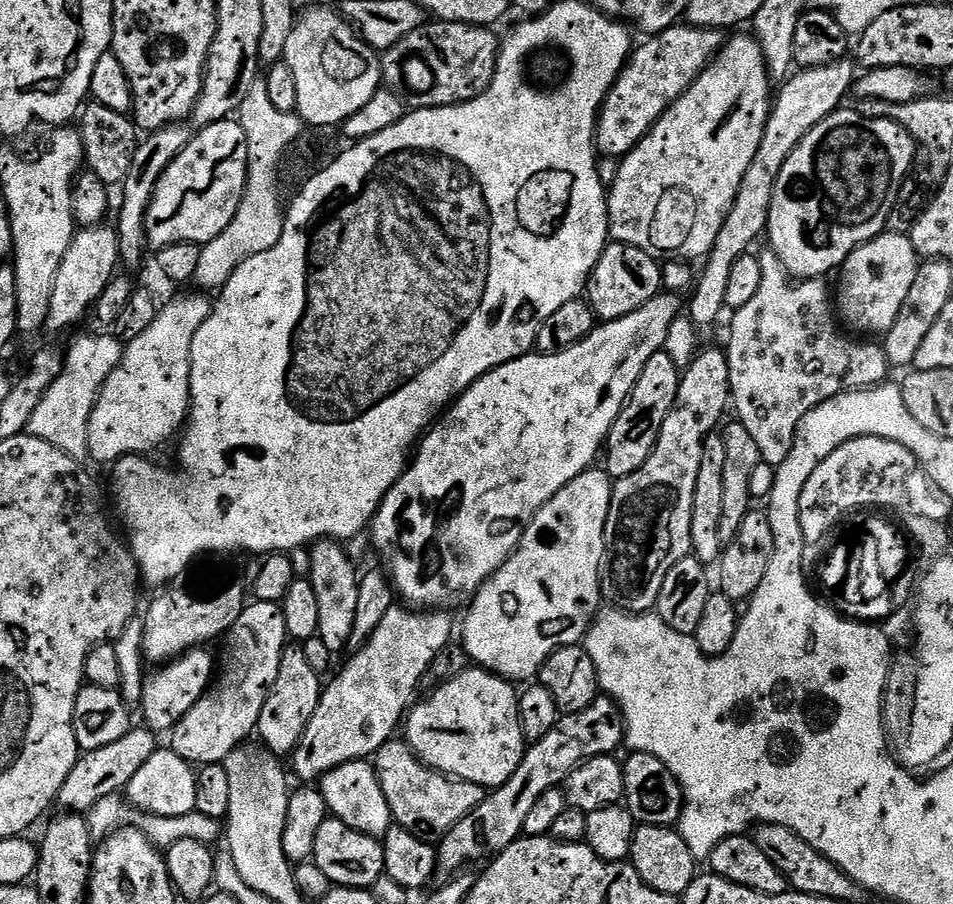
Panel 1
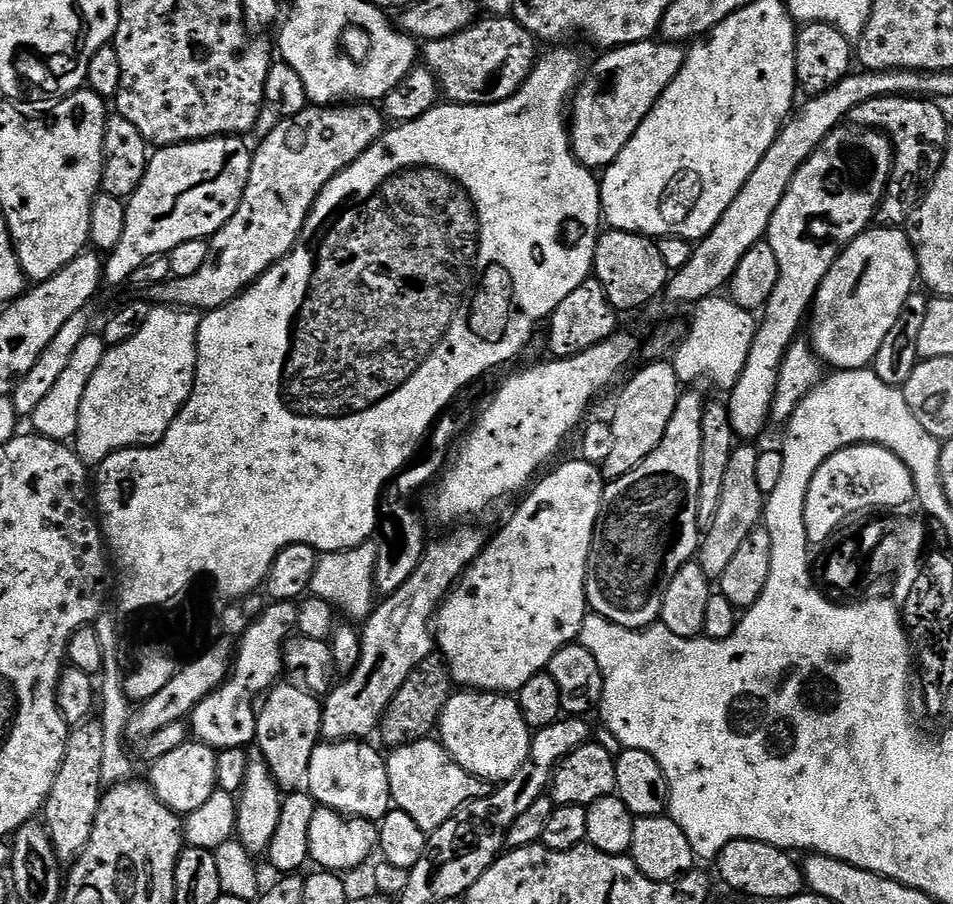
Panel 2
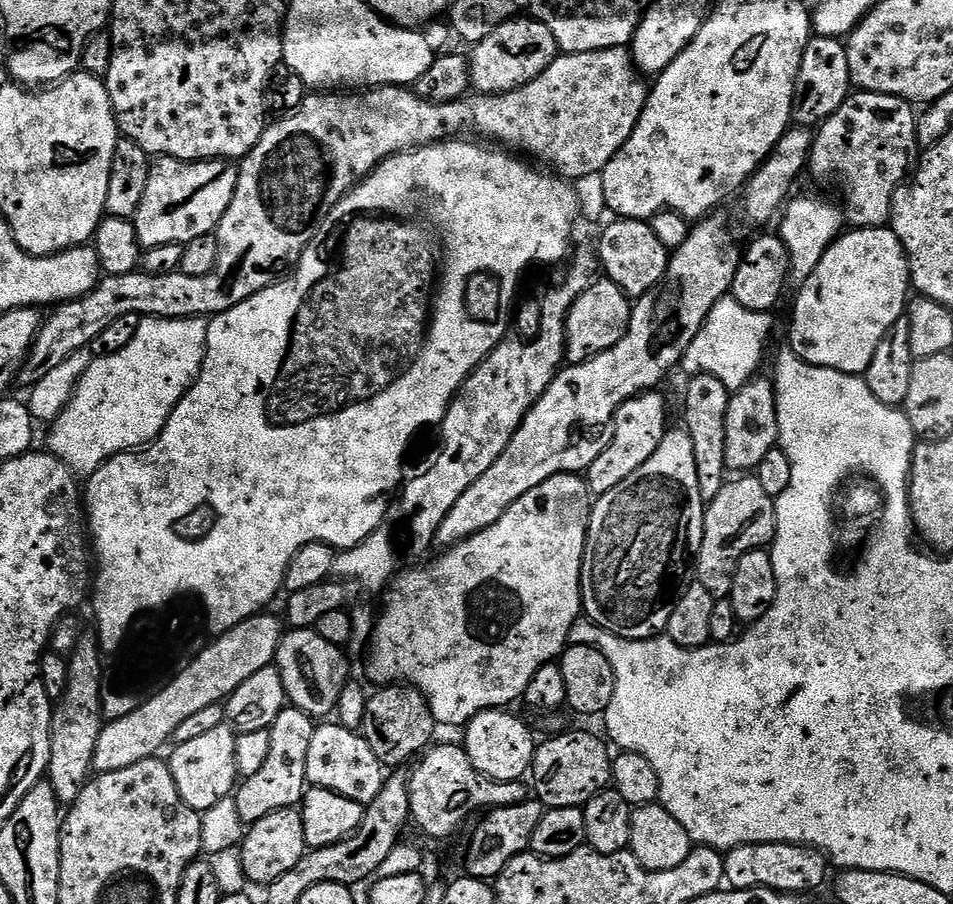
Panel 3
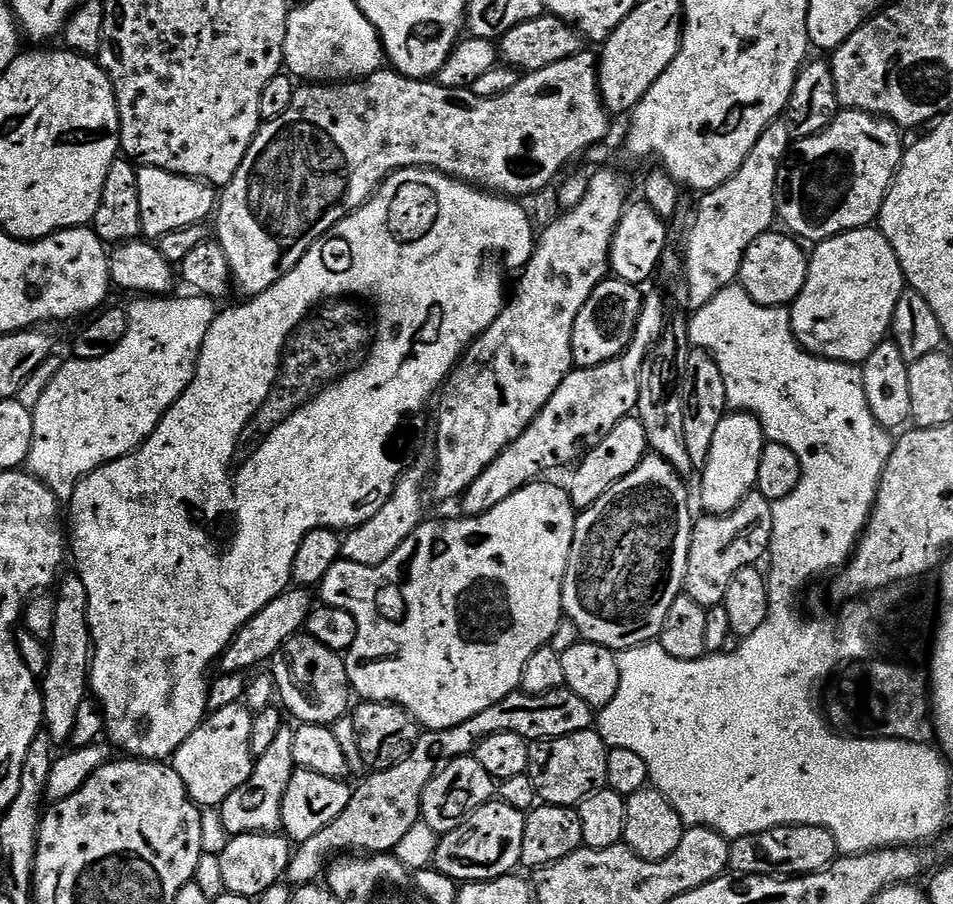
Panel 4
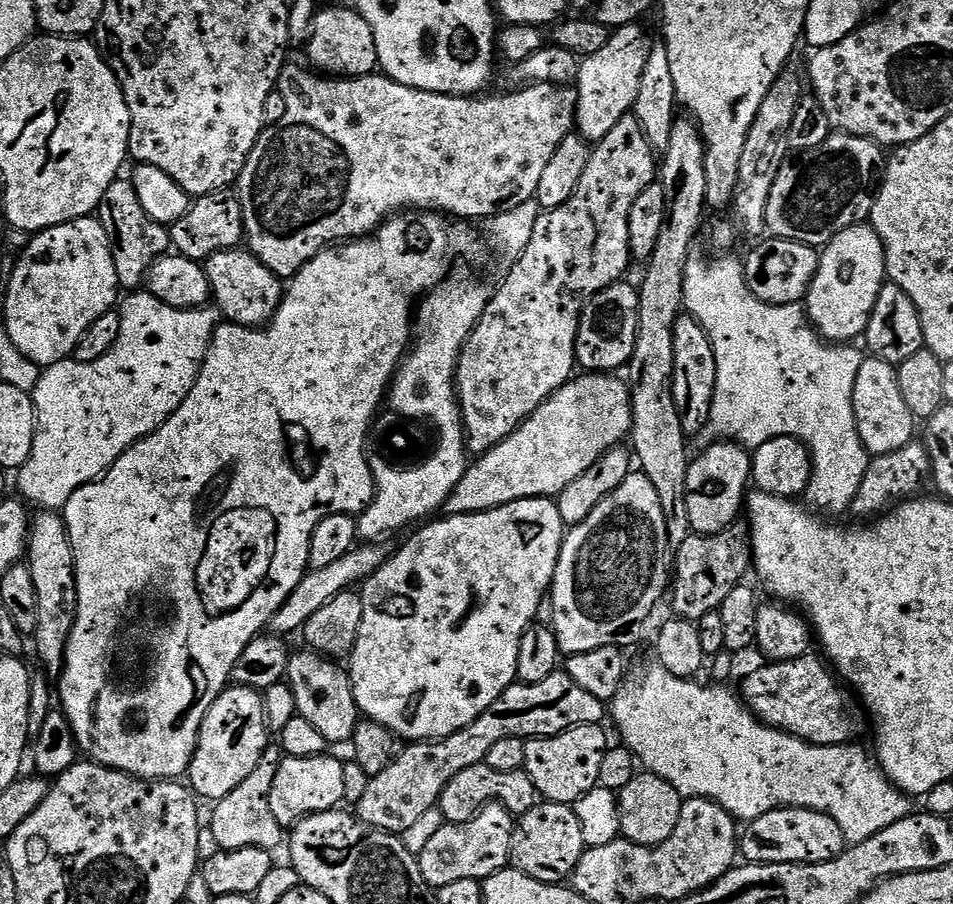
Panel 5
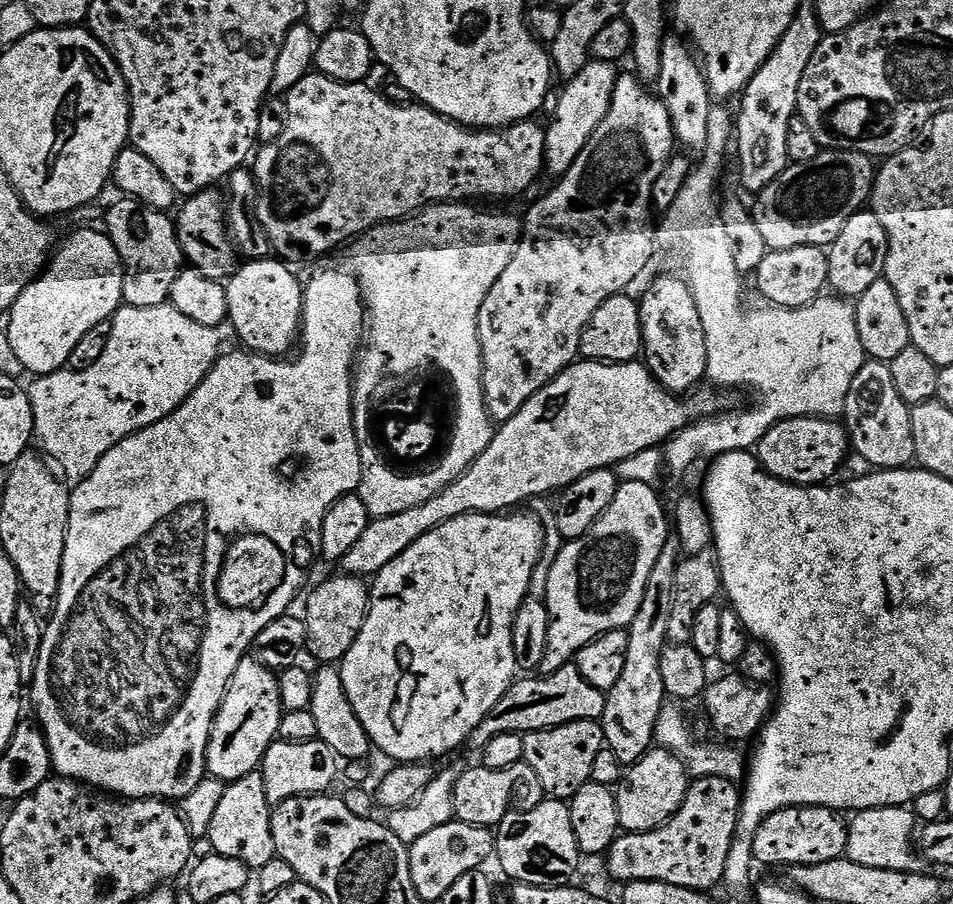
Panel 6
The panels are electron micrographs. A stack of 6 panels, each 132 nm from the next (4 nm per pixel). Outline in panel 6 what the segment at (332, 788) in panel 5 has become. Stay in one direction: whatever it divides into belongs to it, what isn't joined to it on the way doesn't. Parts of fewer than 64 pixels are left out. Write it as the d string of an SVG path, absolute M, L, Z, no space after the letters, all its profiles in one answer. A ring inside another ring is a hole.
M319 738L310 742L286 742L276 739L266 750L264 762L259 769L266 782L266 798L269 804L275 806L290 798L299 796L319 796L327 793L328 788L342 772L342 761L326 742Z

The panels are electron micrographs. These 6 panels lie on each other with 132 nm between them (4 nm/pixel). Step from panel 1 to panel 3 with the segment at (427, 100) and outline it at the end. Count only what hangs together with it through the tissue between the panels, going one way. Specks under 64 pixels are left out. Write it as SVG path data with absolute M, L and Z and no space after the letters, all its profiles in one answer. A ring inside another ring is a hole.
M513 18L498 26L482 42L471 49L472 56L468 60L468 73L472 79L471 87L485 96L497 96L518 90L526 86L534 78L538 78L554 62L558 49L554 42L554 34L542 22L531 18Z

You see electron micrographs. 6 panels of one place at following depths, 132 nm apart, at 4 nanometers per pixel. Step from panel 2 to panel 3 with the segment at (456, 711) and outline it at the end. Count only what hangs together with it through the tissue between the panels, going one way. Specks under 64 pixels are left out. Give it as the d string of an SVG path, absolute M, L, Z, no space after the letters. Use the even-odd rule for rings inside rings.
M508 710L480 712L463 729L462 747L474 770L498 782L523 781L529 775L538 743L537 737L532 737L531 730L510 713Z

